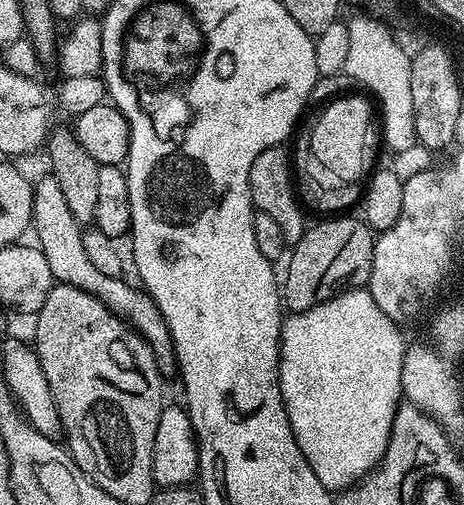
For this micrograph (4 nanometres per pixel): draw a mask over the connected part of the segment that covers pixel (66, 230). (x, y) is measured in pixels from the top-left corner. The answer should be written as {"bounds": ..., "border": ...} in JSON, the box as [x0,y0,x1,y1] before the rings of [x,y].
{"bounds":[32,172,175,359],"border":[[[44,172],[44,175],[39,179],[36,178],[33,183],[32,214],[34,233],[36,232],[40,240],[38,247],[46,256],[55,281],[78,286],[79,289],[94,294],[114,313],[128,320],[131,327],[136,329],[151,346],[152,353],[157,359],[171,359],[175,355],[172,347],[172,335],[157,304],[141,287],[128,284],[127,279],[103,274],[94,265],[94,262],[91,262],[86,250],[83,249],[82,226],[71,213],[70,206],[63,197],[62,186],[51,172]]]}

